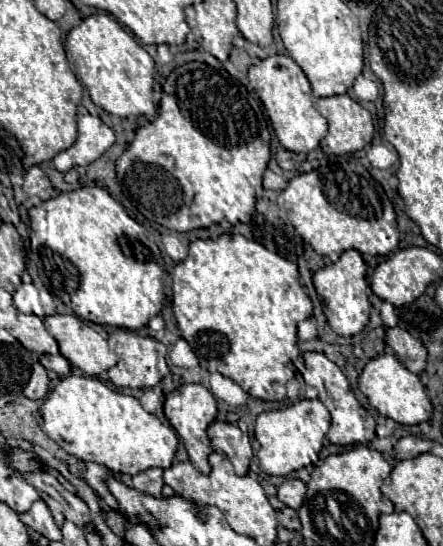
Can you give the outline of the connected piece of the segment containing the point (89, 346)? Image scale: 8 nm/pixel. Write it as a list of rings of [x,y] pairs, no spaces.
[[[54,314],[54,316],[46,316],[44,318],[44,326],[46,330],[56,338],[58,346],[60,346],[60,354],[78,370],[82,370],[88,376],[98,376],[102,372],[106,372],[108,368],[114,366],[114,362],[118,362],[118,356],[114,354],[114,350],[110,350],[108,342],[82,318],[74,316],[74,314]]]

